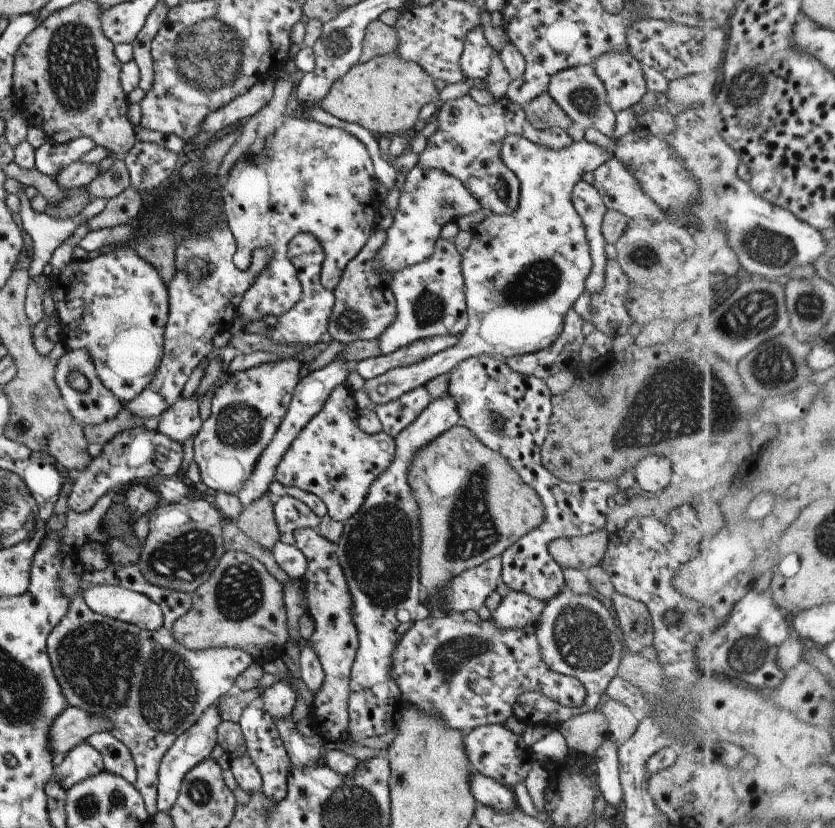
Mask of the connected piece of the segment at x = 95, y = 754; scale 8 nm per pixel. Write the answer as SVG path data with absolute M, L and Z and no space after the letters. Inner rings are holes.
M87 742L76 745L70 752L55 761L53 776L62 788L69 789L74 784L106 770L101 752Z

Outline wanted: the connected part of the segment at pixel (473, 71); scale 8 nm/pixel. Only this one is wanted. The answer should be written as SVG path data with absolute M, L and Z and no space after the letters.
M482 28L472 29L464 39L460 68L468 80L481 82L488 76L493 48L483 36Z

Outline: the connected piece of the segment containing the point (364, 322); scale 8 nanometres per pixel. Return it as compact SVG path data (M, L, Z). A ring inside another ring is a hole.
M386 229L372 231L364 248L347 264L337 287L333 290L335 305L330 313L327 336L345 344L358 340L378 340L382 333L396 320L397 302L391 287L392 273L377 271L374 259L384 246Z

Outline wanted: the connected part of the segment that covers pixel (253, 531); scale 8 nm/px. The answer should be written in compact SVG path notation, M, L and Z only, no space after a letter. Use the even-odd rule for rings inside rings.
M266 494L243 507L235 524L246 536L269 551L279 540L279 528L273 511L274 500Z

